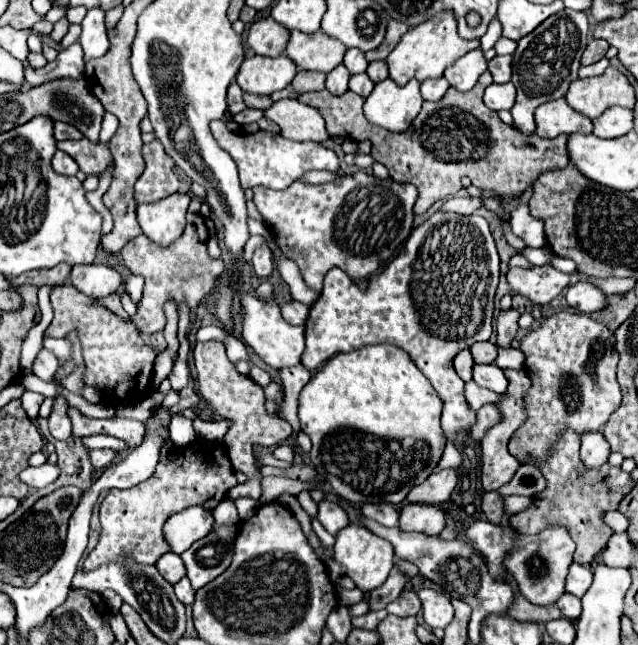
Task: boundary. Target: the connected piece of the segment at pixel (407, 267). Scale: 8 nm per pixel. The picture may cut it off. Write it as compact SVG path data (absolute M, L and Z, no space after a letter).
M434 213L410 233L398 257L386 269L372 275L366 291L360 291L344 271L336 267L328 271L324 289L306 319L302 365L316 371L338 353L378 343L404 349L442 399L444 437L462 449L470 435L466 431L476 423L476 411L464 397L464 381L458 379L452 359L458 351L468 349L476 341L488 341L492 335L498 263L494 239L484 217Z

